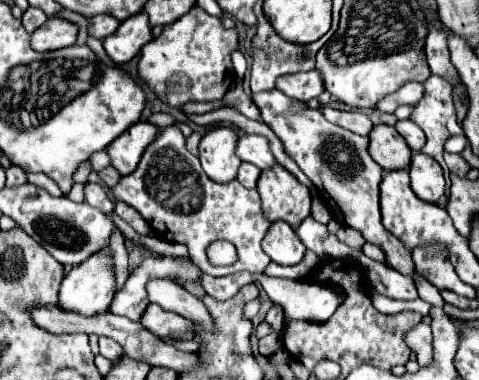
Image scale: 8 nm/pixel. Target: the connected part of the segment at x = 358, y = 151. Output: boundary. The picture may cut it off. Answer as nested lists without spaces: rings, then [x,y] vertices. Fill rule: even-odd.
[[[277,88],[251,94],[251,98],[259,108],[263,122],[271,126],[271,130],[281,138],[285,152],[297,162],[297,166],[309,176],[309,180],[329,202],[335,218],[341,224],[357,228],[367,242],[379,246],[387,254],[387,264],[397,272],[413,276],[415,266],[409,250],[405,250],[403,242],[381,224],[379,184],[383,180],[383,168],[367,152],[369,138],[329,122],[321,110],[309,108],[305,102],[289,98]]]

